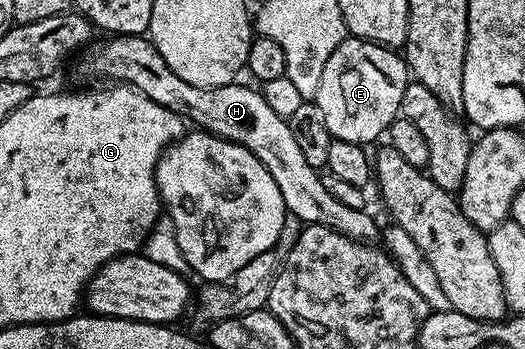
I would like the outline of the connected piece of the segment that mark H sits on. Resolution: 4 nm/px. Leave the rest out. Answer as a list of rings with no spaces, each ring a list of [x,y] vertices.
[[[114,35],[107,39],[110,39],[107,43],[99,42],[89,52],[91,55],[86,59],[88,74],[102,79],[98,81],[121,81],[132,86],[156,101],[156,105],[164,105],[170,111],[179,112],[183,120],[190,122],[191,119],[195,128],[244,145],[244,149],[253,153],[262,162],[264,169],[272,173],[276,186],[280,188],[280,197],[284,197],[287,212],[300,217],[303,225],[327,227],[359,241],[374,241],[377,237],[378,227],[369,215],[369,210],[352,209],[352,205],[344,205],[344,201],[336,201],[336,197],[328,193],[319,168],[308,165],[296,137],[292,137],[287,116],[276,113],[276,109],[268,105],[261,90],[253,91],[252,88],[245,87],[242,81],[216,88],[190,85],[168,67],[149,38],[140,35]]]

